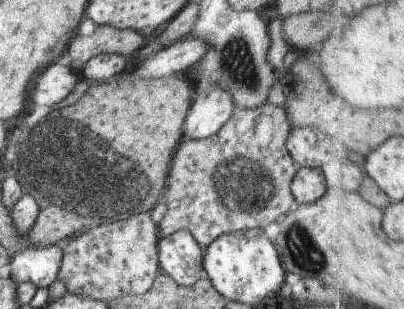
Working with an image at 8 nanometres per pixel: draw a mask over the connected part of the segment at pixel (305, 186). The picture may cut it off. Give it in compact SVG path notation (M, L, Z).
M298 166L298 169L291 181L290 184L290 193L296 204L298 203L310 203L314 199L318 199L318 195L324 193L324 176L320 171L320 167L301 167Z

